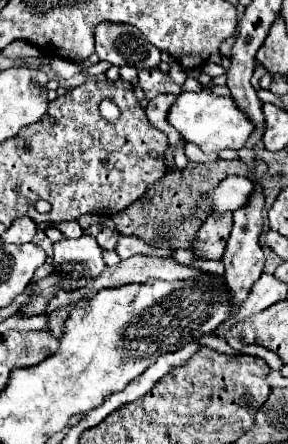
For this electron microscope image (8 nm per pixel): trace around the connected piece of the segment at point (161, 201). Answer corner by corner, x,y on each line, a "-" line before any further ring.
217,160
211,164
195,164
189,162
185,170
173,168
169,170
159,182
155,182
139,200
135,200
129,208
123,212
117,212
111,216
115,222
115,228
123,236
137,236
143,242
161,242
159,234
169,234
169,246
173,250
185,248
191,250
197,230
207,220
209,212
199,208
199,200
221,182
221,178
227,176
247,176
249,170
241,160

